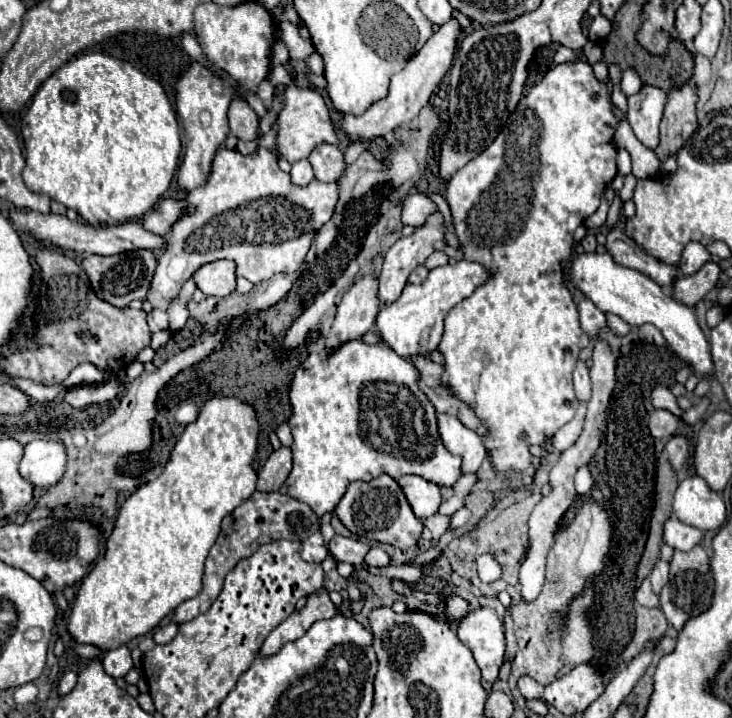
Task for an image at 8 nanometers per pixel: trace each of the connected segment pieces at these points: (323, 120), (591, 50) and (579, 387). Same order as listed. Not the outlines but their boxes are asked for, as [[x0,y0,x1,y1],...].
[[277,85,337,163],[583,41,603,65],[573,361,591,401]]

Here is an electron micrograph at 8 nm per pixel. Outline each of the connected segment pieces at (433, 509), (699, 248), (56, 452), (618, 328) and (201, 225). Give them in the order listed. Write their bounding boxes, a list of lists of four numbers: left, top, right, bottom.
[[397,475,441,519],[679,241,711,275],[19,439,67,487],[609,316,631,337],[151,147,339,301]]

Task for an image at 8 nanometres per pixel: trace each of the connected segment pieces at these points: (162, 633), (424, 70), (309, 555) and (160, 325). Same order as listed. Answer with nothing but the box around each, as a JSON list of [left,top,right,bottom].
[[153,623,179,645],[343,17,461,139],[301,533,327,563],[147,309,169,333]]

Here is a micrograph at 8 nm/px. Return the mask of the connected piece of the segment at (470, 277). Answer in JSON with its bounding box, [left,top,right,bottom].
[377,259,491,359]

